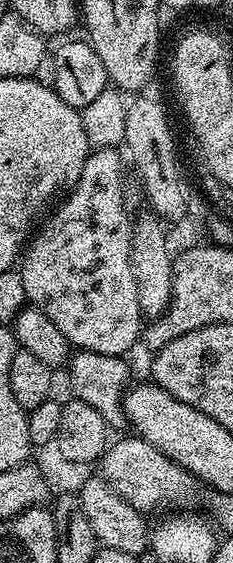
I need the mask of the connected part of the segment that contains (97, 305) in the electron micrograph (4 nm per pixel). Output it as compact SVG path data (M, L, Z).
M115 148L88 151L81 178L75 187L62 197L58 207L46 217L48 220L42 221L43 229L41 224L30 237L21 256L21 271L28 301L49 314L53 326L61 330L68 345L85 352L126 357L127 351L135 343L140 343L145 317L139 309L137 286L133 282L131 269L133 216L127 213L127 200L123 197L124 157L119 157L117 153Z

